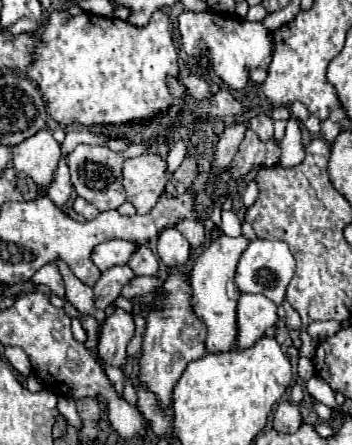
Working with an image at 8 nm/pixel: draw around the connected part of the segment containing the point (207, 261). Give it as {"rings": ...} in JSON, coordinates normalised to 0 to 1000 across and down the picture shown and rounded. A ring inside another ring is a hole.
{"rings":[[[619,533],[557,578],[540,609],[540,645],[545,645],[545,694],[563,717],[585,730],[585,789],[591,793],[659,793],[676,784],[676,726],[670,726],[670,685],[682,672],[682,654],[665,636],[665,613],[682,573],[705,555],[705,537],[682,533]]]}

